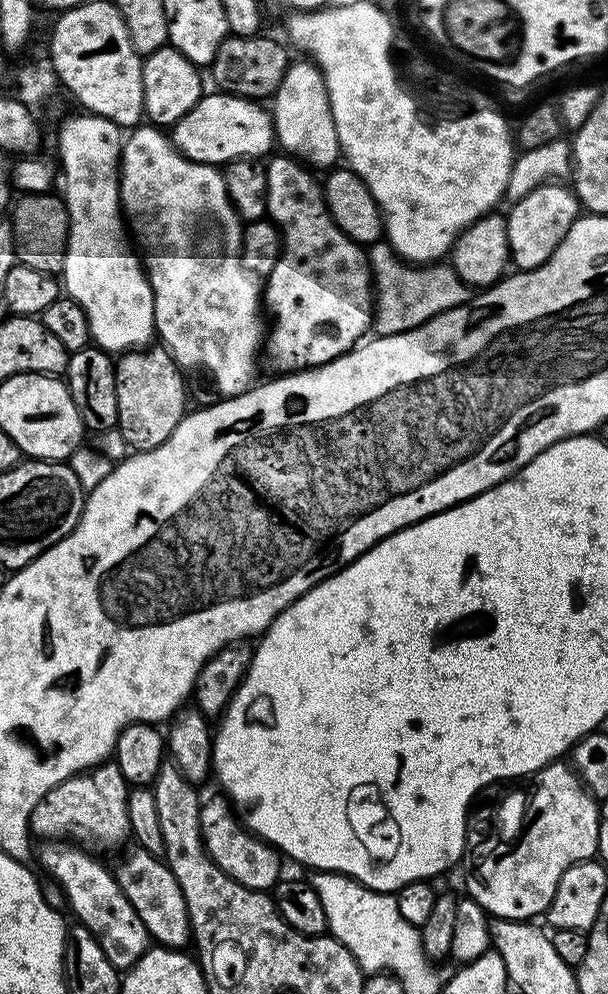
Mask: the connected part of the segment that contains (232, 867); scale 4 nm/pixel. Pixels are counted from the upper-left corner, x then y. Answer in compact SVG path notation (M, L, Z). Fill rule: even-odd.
M217 794L201 803L200 829L210 858L227 876L234 878L242 886L253 890L268 890L281 879L281 853L248 831L234 811L233 805L223 795Z

